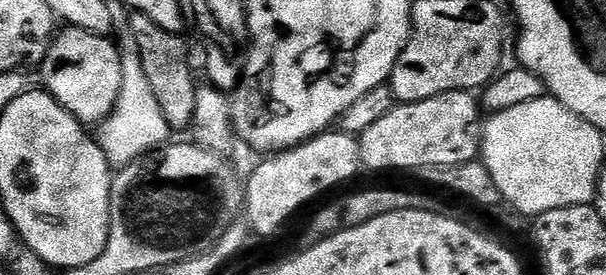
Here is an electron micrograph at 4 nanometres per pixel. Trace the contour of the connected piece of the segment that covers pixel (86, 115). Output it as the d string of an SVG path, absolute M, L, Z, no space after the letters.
M61 28L53 36L52 46L38 69L44 76L42 85L46 92L88 127L105 121L112 114L122 87L122 53L108 40L107 36L85 29Z

